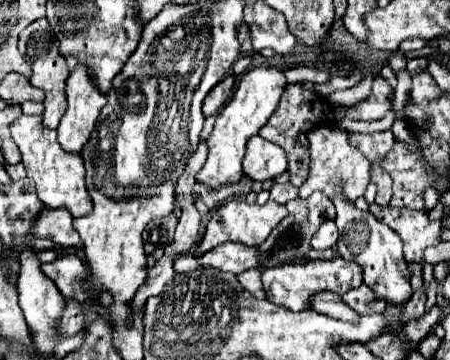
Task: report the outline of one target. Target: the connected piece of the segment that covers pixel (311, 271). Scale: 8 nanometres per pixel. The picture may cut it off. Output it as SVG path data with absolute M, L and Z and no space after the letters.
M341 257L331 261L309 261L305 265L283 265L275 269L267 269L263 275L263 289L267 293L267 299L275 305L283 305L289 311L301 311L309 309L311 301L309 297L319 291L333 291L339 295L345 295L349 289L357 289L361 285L361 267L353 265L351 261L343 261Z

